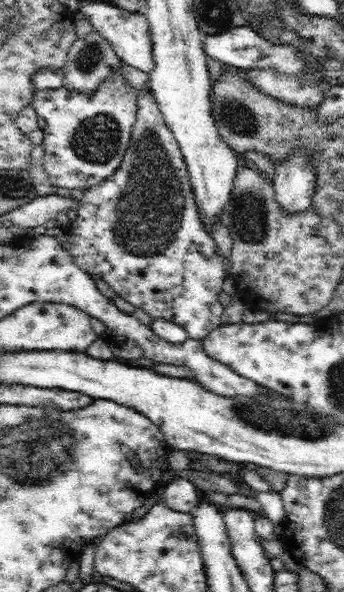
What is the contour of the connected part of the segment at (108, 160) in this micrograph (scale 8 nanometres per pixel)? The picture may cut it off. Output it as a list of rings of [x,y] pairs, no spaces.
[[[121,71],[112,73],[92,93],[58,89],[34,91],[30,107],[46,120],[44,141],[44,170],[50,184],[57,188],[88,190],[112,177],[130,147],[132,129],[138,111],[138,91]]]

